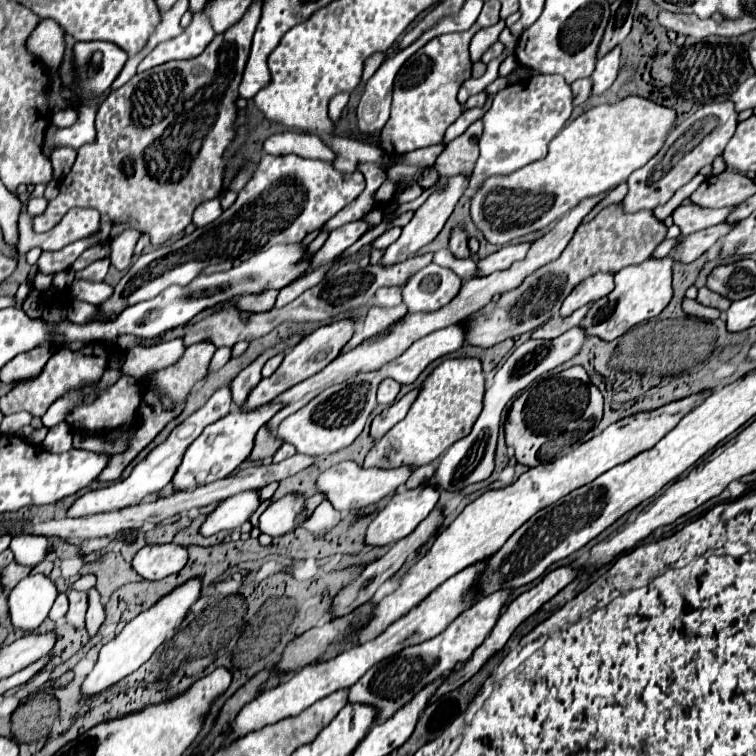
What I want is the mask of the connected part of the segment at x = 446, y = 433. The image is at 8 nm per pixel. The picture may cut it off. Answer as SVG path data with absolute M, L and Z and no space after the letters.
M457 358L441 362L433 374L423 382L423 388L411 406L409 414L397 422L381 440L365 456L363 468L419 468L423 464L433 462L439 458L449 446L457 440L465 438L477 416L483 408L483 394L485 394L485 376L481 370L479 360L475 358Z

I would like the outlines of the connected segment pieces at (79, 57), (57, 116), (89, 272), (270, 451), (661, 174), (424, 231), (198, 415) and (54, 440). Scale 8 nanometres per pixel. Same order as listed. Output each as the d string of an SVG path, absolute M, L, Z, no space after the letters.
M77 42L75 66L77 84L87 96L105 92L119 76L127 54L111 42Z
M63 108L63 110L59 110L59 112L53 114L53 120L51 120L51 122L53 122L57 128L67 128L67 126L71 126L75 120L77 120L75 110L73 110L73 108Z
M97 260L97 262L89 264L87 268L79 270L79 272L77 272L77 278L91 280L91 282L103 282L107 270L109 270L109 260Z
M263 426L259 432L257 432L257 438L255 438L255 448L249 456L249 460L263 460L263 458L271 458L279 448L281 448L283 440L279 440L277 436L273 436L269 432L267 426Z
M727 102L707 104L695 114L691 114L671 132L671 136L667 136L663 148L653 156L653 160L635 170L633 176L629 176L627 180L629 194L623 200L625 212L637 212L641 208L653 210L665 204L675 194L677 188L687 184L705 164L711 164L723 152L723 148L735 134L735 128L737 128L737 114Z
M457 174L457 176L445 178L443 188L441 188L441 190L437 190L437 192L433 192L433 194L425 200L425 204L423 204L419 210L415 210L413 220L411 220L411 222L403 228L403 232L401 232L401 236L399 236L399 240L397 240L397 242L393 242L393 244L385 250L383 264L387 266L387 264L403 262L403 260L407 260L409 256L413 256L419 248L423 248L425 244L429 244L431 240L435 240L435 236L437 236L437 234L441 232L441 228L445 226L447 218L451 216L451 212L453 212L455 204L459 202L459 198L463 196L463 192L465 192L465 188L467 188L467 186L469 186L469 176L467 176L467 174Z
M225 384L225 386L221 386L221 388L217 388L217 390L213 392L213 396L205 402L203 408L199 408L197 412L193 412L193 414L191 414L185 422L181 422L179 426L175 426L173 432L169 434L169 438L167 438L161 446L157 446L141 464L137 464L129 478L119 480L119 482L115 482L115 484L111 484L111 486L107 486L107 488L99 488L99 490L91 490L91 492L83 494L83 496L77 498L75 504L69 508L67 516L79 518L79 516L91 516L91 514L99 514L99 512L119 510L119 508L137 504L137 502L141 502L143 498L147 498L147 496L159 492L161 488L165 488L165 486L171 482L171 478L173 478L177 466L181 464L181 458L183 458L185 450L191 446L191 442L203 432L205 426L209 426L209 424L213 424L215 420L227 416L229 410L231 410L231 386Z
M63 421L48 431L42 447L49 452L59 454L71 449L71 440L73 440L71 426Z

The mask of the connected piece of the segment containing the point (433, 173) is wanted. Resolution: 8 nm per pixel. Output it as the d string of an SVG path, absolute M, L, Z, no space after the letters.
M433 167L424 169L421 177L417 180L417 183L423 190L427 190L432 187L439 179L439 174Z

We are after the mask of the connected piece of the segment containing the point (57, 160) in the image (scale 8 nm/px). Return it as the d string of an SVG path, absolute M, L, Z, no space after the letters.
M55 148L51 154L51 166L53 166L53 178L61 180L63 176L67 176L67 172L71 170L73 162L77 158L77 150L73 148Z

